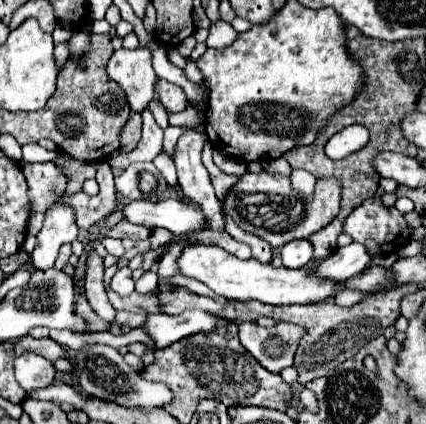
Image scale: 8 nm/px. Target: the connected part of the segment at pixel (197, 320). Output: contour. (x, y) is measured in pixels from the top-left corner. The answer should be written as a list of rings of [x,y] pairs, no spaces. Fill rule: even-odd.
[[[185,309],[179,315],[151,313],[143,327],[153,337],[157,349],[161,349],[195,333],[213,333],[219,325],[219,319],[219,313],[209,313],[203,309]]]

